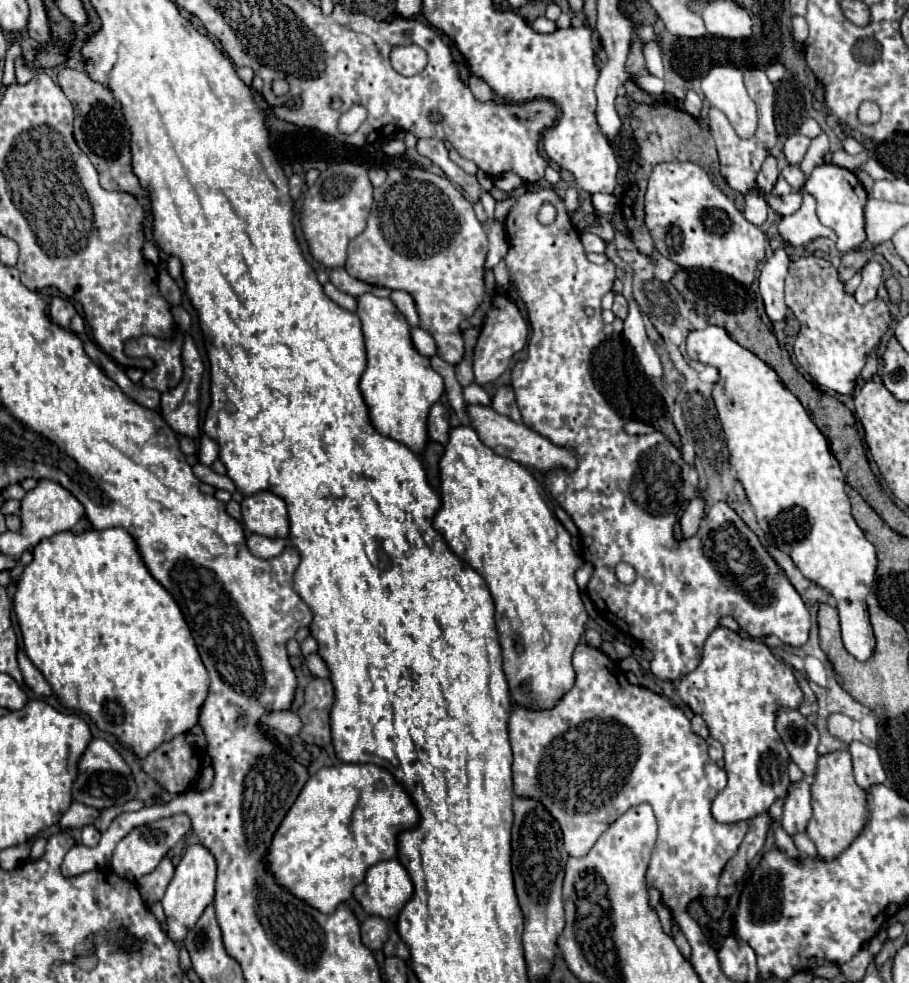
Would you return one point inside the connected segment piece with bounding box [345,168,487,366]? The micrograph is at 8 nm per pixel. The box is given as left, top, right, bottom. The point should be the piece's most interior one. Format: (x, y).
(422, 236)

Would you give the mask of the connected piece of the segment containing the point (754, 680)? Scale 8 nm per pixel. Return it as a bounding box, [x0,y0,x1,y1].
[677,626,803,824]

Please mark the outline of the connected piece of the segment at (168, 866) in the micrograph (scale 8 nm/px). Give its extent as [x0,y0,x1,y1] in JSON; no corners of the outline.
[137,856,175,906]

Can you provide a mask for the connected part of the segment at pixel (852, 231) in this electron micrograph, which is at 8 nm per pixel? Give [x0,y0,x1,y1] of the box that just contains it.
[801,164,867,252]

